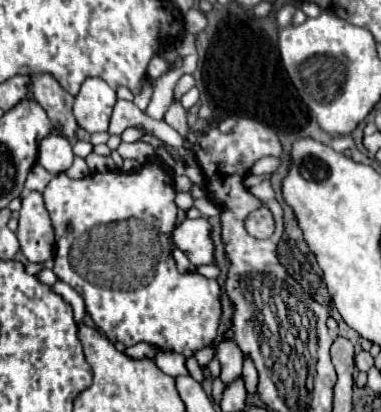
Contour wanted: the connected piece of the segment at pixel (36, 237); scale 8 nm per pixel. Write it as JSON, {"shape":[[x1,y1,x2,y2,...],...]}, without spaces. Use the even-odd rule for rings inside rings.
{"shape":[[41,192,23,194,17,238,21,252,29,262,43,264,45,260,53,258,53,226]]}

